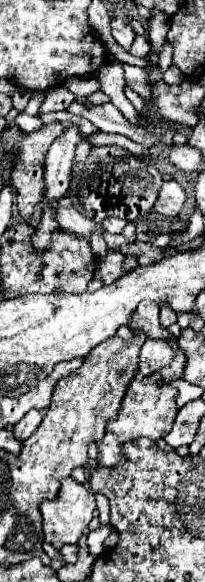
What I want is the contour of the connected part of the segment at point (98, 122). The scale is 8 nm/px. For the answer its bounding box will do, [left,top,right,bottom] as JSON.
[66,101,176,147]

